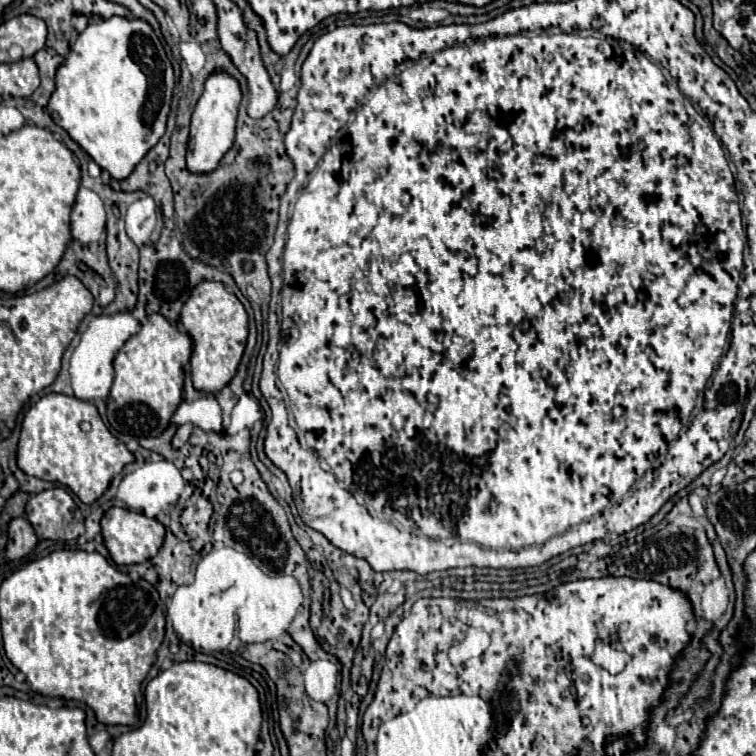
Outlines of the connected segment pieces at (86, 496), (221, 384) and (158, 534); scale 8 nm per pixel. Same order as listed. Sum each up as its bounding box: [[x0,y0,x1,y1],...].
[[16,393,134,503],[180,281,248,393],[102,507,164,565]]

